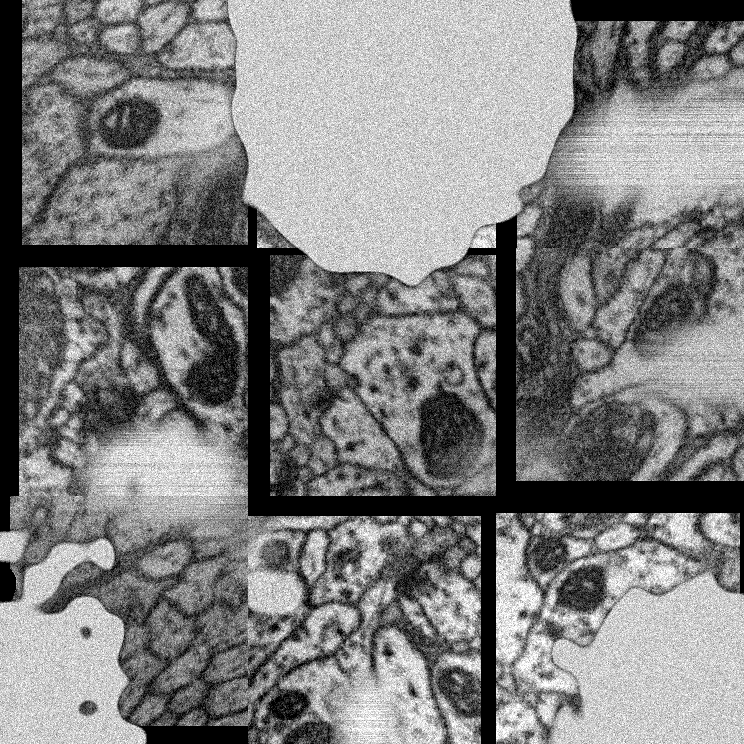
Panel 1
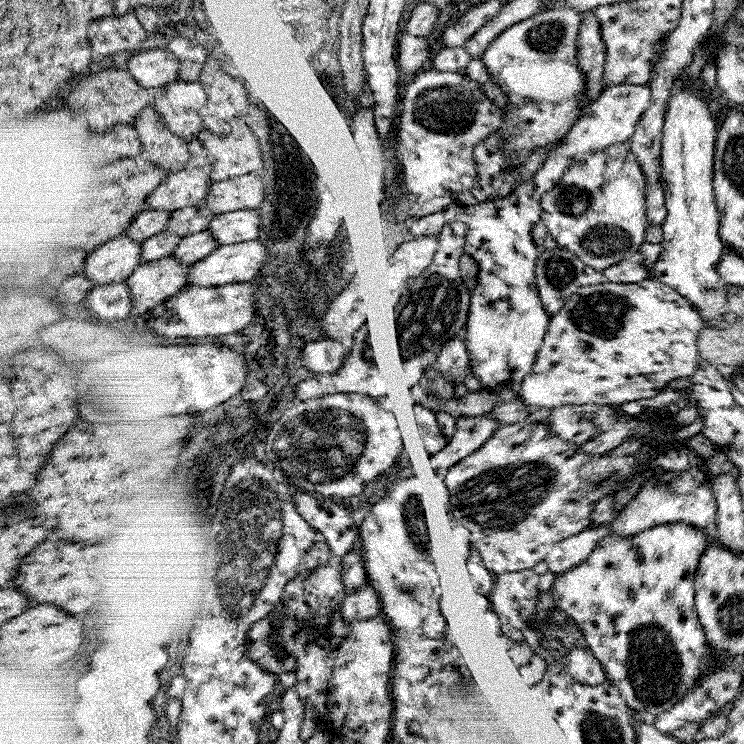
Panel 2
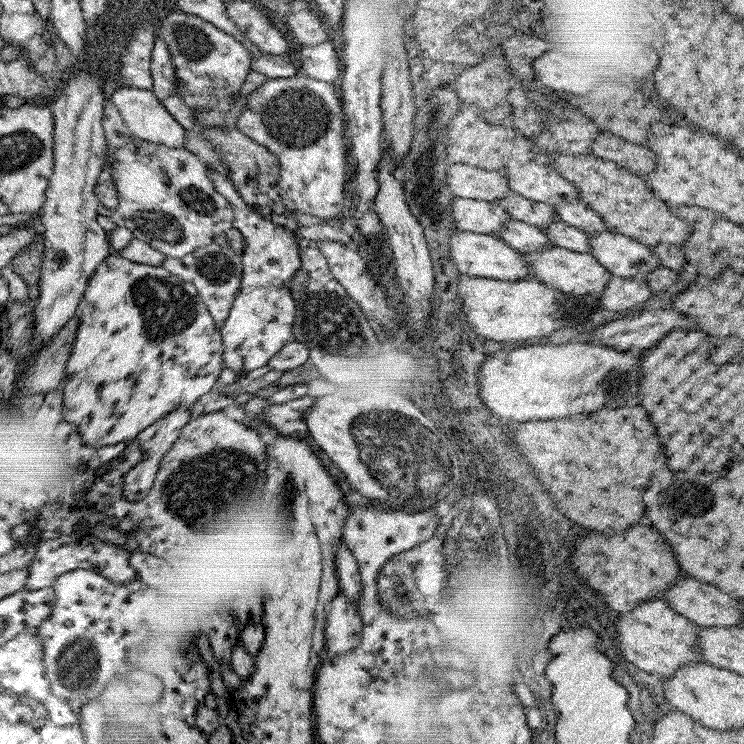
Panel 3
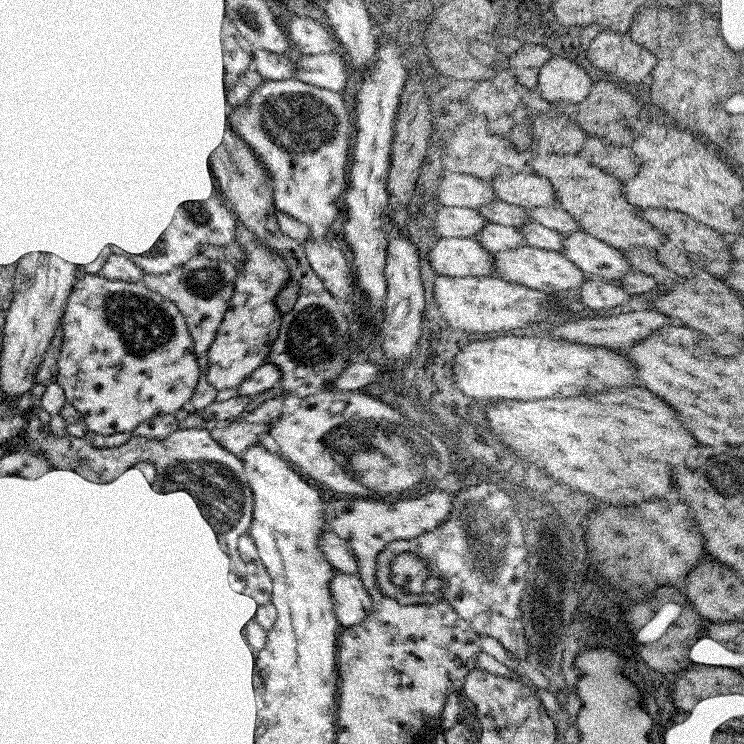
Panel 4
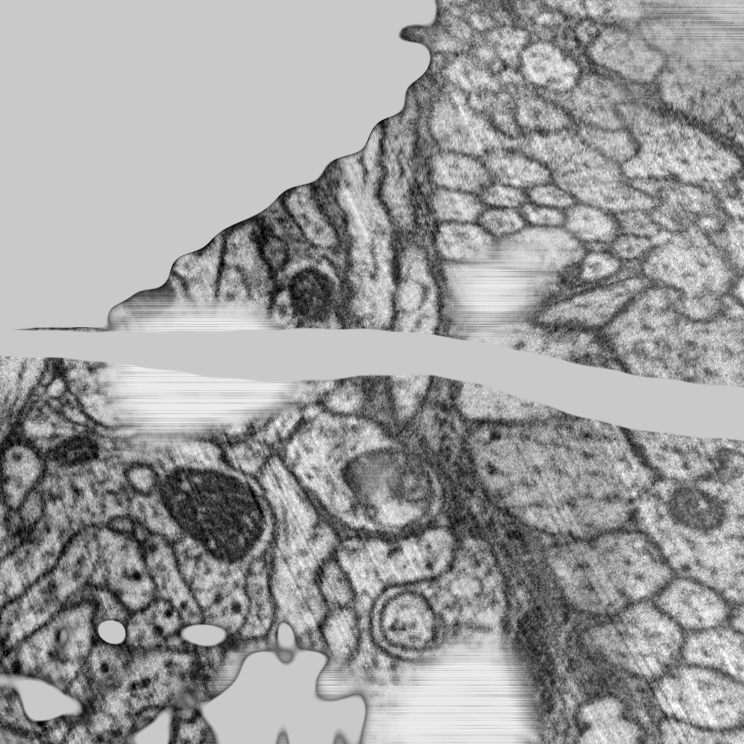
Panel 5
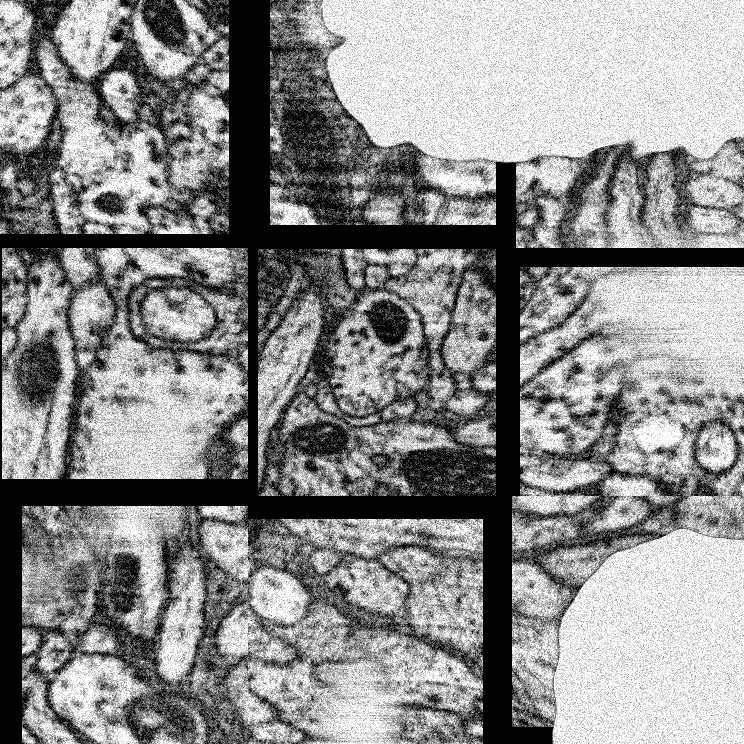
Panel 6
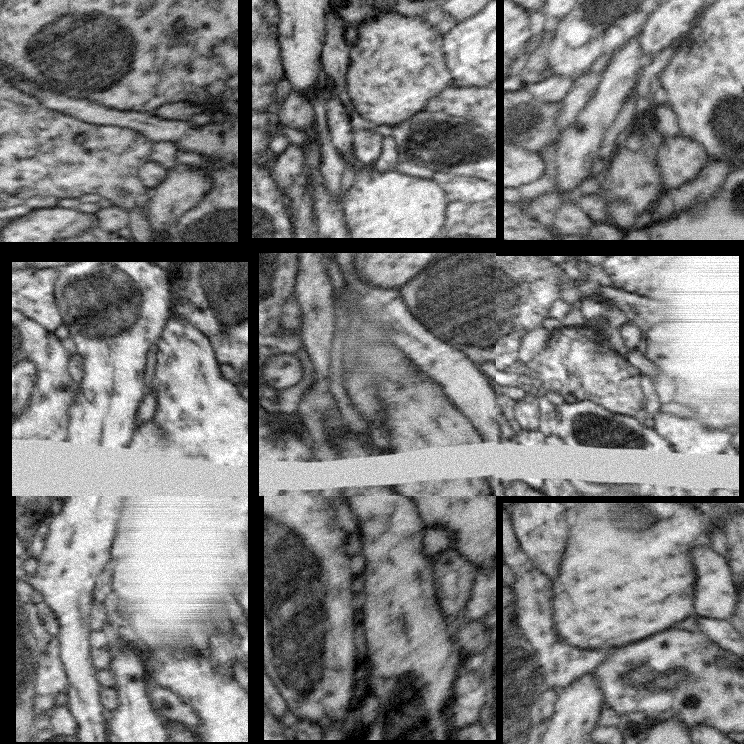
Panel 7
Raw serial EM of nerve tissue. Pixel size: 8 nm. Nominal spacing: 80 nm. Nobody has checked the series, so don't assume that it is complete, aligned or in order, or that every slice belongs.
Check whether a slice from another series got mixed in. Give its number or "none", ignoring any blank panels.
7

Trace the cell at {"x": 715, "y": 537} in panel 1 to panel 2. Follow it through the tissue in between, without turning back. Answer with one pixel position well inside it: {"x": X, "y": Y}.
{"x": 733, "y": 271}

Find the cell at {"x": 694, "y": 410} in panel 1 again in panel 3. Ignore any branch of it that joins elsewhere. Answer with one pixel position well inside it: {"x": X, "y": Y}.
{"x": 278, "y": 415}

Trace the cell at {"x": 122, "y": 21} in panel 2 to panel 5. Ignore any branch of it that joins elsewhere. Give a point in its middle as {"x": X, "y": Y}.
{"x": 626, "y": 53}

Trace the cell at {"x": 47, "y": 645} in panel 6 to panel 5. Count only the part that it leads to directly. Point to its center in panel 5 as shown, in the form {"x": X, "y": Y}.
{"x": 281, "y": 427}

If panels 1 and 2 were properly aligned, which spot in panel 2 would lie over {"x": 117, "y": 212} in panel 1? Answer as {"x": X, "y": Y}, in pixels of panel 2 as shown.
{"x": 99, "y": 476}

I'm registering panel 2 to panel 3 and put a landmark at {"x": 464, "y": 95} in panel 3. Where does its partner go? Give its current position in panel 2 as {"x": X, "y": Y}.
{"x": 250, "y": 106}

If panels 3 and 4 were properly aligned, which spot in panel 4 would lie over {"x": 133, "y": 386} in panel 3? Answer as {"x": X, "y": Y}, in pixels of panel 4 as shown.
{"x": 126, "y": 391}

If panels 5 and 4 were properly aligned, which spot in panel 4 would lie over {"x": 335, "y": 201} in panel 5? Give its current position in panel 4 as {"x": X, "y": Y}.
{"x": 339, "y": 238}

